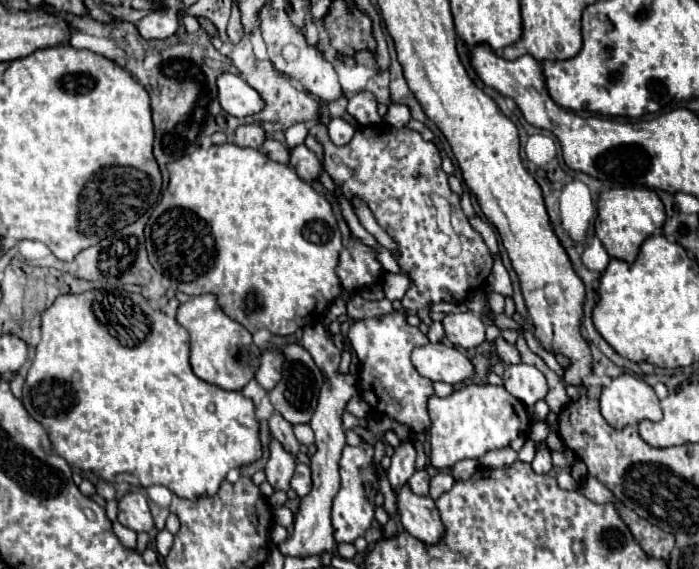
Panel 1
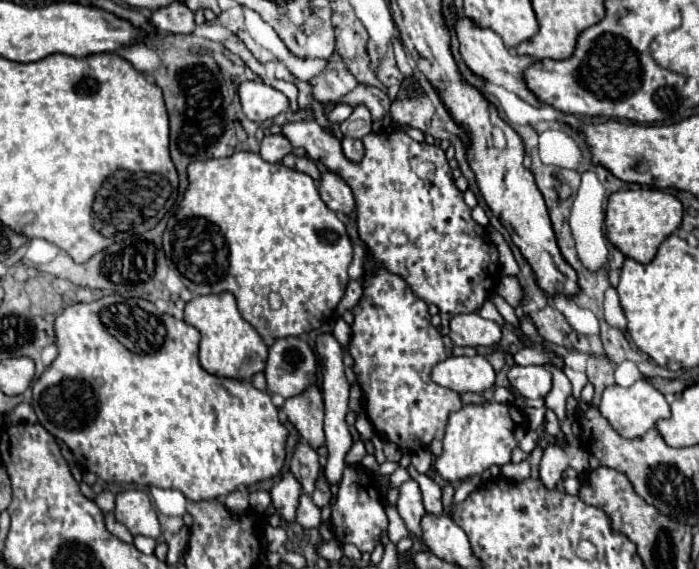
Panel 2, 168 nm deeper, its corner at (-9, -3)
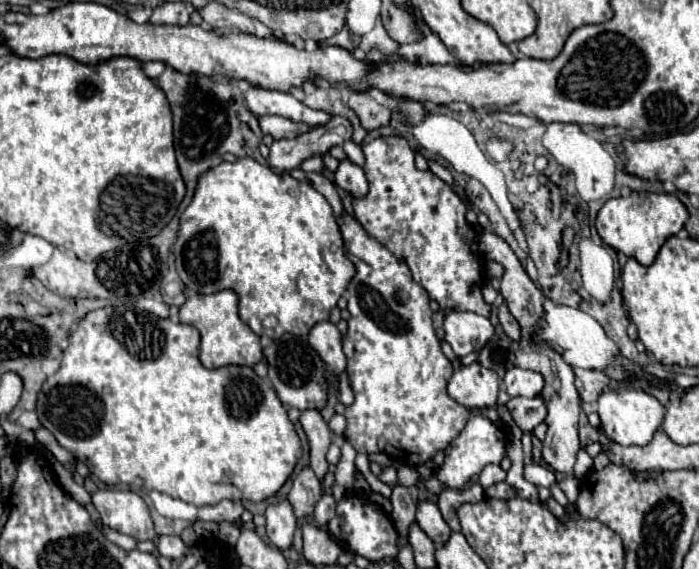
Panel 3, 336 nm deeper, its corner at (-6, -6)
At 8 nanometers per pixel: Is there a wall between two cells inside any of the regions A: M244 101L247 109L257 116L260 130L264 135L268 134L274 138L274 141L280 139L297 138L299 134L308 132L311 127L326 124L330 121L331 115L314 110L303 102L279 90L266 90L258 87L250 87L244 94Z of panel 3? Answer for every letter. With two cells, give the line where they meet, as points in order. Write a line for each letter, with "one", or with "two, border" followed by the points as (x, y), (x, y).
A: two, border (258, 117), (267, 114), (284, 115), (295, 121), (305, 123), (310, 127)

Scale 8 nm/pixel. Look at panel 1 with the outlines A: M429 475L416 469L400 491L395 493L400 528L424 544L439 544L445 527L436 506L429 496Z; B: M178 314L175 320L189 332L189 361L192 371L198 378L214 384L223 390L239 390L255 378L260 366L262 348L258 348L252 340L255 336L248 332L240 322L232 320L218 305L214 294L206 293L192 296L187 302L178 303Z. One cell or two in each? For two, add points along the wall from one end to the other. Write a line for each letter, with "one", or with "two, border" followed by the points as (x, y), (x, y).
A: two, border (406, 485), (416, 494), (428, 496)
B: one

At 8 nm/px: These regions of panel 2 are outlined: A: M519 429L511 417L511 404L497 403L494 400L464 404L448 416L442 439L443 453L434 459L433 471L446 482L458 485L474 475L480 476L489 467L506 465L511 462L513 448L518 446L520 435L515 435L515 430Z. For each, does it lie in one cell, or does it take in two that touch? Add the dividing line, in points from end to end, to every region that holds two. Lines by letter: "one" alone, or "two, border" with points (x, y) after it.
A: one

